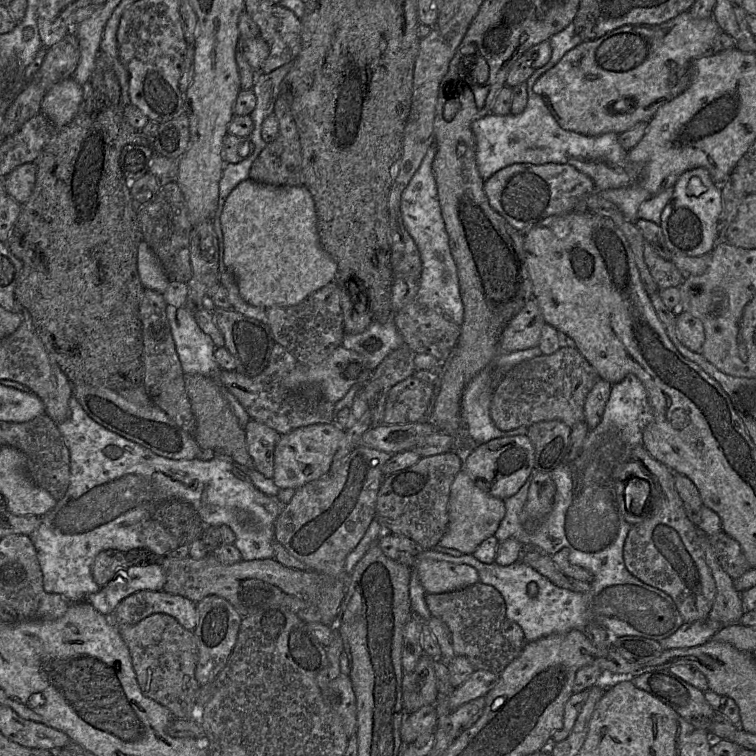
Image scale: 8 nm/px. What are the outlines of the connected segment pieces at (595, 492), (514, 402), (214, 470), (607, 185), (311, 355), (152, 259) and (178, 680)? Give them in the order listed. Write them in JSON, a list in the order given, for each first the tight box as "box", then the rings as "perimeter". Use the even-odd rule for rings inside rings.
[{"box":[417,375,684,642],"perimeter":[[[627,375],[621,382],[611,386],[610,397],[602,419],[594,429],[588,431],[578,456],[571,461],[561,463],[549,473],[555,483],[556,492],[548,515],[533,529],[526,527],[521,521],[531,475],[515,495],[504,500],[505,515],[494,537],[499,542],[515,538],[523,544],[524,548],[532,546],[549,556],[567,550],[569,562],[588,570],[593,576],[590,582],[591,590],[588,593],[577,593],[558,587],[538,571],[520,561],[507,566],[495,563],[486,564],[480,562],[473,555],[465,555],[457,549],[440,545],[432,546],[432,550],[425,550],[417,557],[466,564],[476,569],[479,582],[494,587],[502,595],[506,606],[506,618],[521,626],[526,642],[536,641],[552,634],[565,634],[571,630],[584,632],[586,627],[591,624],[604,627],[613,638],[638,636],[656,641],[668,638],[681,627],[684,620],[675,602],[668,594],[645,584],[627,570],[623,558],[623,547],[632,526],[623,519],[613,482],[613,473],[617,466],[630,461],[632,449],[637,445],[643,445],[643,432],[652,419],[653,412],[643,383],[635,375]],[[532,582],[538,586],[535,597],[528,594],[528,585]]]},{"box":[490,347,599,431],"perimeter":[[[560,347],[551,355],[541,355],[518,364],[501,377],[492,393],[490,417],[502,431],[550,420],[562,421],[572,427],[585,420],[585,400],[599,378],[575,347]]]},{"box":[28,396,285,602],"perimeter":[[[74,396],[69,401],[69,407],[69,418],[57,427],[69,450],[70,483],[64,497],[41,517],[39,528],[28,536],[37,552],[46,592],[59,594],[69,602],[79,602],[99,591],[100,587],[92,575],[95,557],[109,549],[127,553],[145,547],[142,526],[151,518],[155,506],[168,499],[189,502],[207,527],[230,527],[235,534],[233,544],[240,551],[242,561],[274,558],[274,523],[285,504],[275,496],[267,496],[257,490],[236,463],[220,461],[216,456],[209,461],[197,458],[173,460],[159,456],[96,423]]]},{"box":[471,66,639,191],"perimeter":[[[542,66],[527,79],[528,100],[521,113],[489,113],[472,123],[471,129],[476,141],[476,162],[482,179],[487,180],[499,170],[516,163],[560,163],[574,166],[588,175],[594,181],[596,191],[622,188],[636,181],[639,168],[628,159],[628,151],[619,143],[619,134],[609,132],[588,136],[560,127],[544,100],[533,91],[537,79],[548,70],[544,70]]]},{"box":[219,266,344,364],"perimeter":[[[219,266],[220,284],[228,292],[232,310],[266,324],[276,343],[284,347],[301,364],[318,364],[338,348],[344,336],[341,289],[336,282],[315,291],[293,306],[258,307],[245,302],[239,293],[237,279],[226,266]]]},{"box":[137,240,169,294],"perimeter":[[[144,240],[138,246],[137,269],[144,289],[154,290],[161,294],[165,292],[169,279],[160,261]]]},{"box":[117,613,200,719],"perimeter":[[[156,613],[134,625],[117,625],[118,631],[129,649],[132,666],[143,694],[171,711],[177,719],[190,719],[200,688],[195,678],[197,665],[197,641],[194,633],[183,628],[173,617]]]}]

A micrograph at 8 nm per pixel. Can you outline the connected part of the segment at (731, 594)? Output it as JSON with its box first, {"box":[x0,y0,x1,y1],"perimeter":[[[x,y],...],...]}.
{"box":[700,533,744,627],"perimeter":[[[700,533],[700,544],[716,584],[716,597],[709,619],[723,627],[738,624],[744,614],[741,594],[734,588],[732,579],[720,566],[707,537]]]}

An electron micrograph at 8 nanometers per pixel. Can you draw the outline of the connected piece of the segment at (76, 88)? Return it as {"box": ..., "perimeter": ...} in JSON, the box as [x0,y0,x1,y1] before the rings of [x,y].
{"box":[41,77,83,129],"perimeter":[[[70,77],[47,91],[41,102],[41,112],[56,129],[62,128],[74,118],[83,97],[83,86]]]}

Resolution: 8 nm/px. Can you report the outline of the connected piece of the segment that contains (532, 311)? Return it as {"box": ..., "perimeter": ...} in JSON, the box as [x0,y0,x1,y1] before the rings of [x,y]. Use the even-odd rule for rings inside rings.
{"box":[500,299,546,352],"perimeter":[[[534,299],[530,300],[506,325],[500,341],[500,352],[514,352],[537,347],[539,344],[542,327],[546,324],[542,312]]]}

